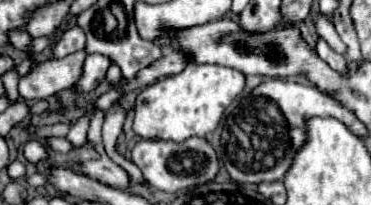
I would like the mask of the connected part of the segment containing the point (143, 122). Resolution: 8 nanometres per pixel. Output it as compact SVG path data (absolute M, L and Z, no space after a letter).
M187 65L181 73L159 79L137 95L135 109L133 109L135 111L133 131L141 139L163 139L163 141L165 139L185 141L193 135L205 137L209 131L215 131L215 127L219 125L219 119L223 117L223 111L243 91L243 87L245 87L245 75L237 69L223 67L223 65Z

